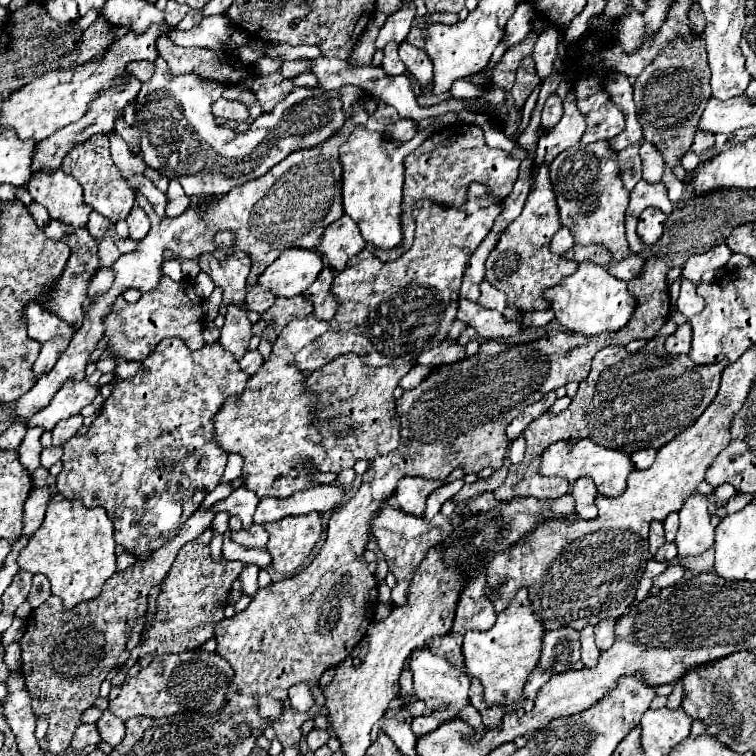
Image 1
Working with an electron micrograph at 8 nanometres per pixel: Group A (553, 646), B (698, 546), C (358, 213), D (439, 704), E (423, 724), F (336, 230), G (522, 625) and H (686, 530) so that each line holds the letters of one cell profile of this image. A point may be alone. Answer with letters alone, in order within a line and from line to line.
A
B H
C
D
E
F
G

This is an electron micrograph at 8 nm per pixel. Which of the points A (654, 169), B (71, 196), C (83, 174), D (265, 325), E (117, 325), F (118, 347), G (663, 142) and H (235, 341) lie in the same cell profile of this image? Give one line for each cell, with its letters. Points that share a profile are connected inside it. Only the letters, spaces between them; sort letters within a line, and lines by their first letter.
A
B
C
D
E F
G
H

